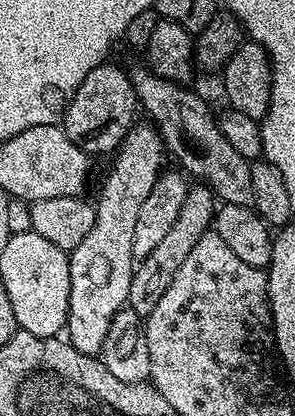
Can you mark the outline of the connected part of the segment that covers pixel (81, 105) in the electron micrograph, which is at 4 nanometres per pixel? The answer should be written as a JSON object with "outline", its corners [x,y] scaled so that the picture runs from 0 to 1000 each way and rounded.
{"outline":[[[353,154],[315,163],[261,212],[247,240],[207,286],[214,313],[298,375],[363,370],[400,361],[420,327],[437,320],[461,291],[464,238],[444,200],[441,175],[403,159]]]}

